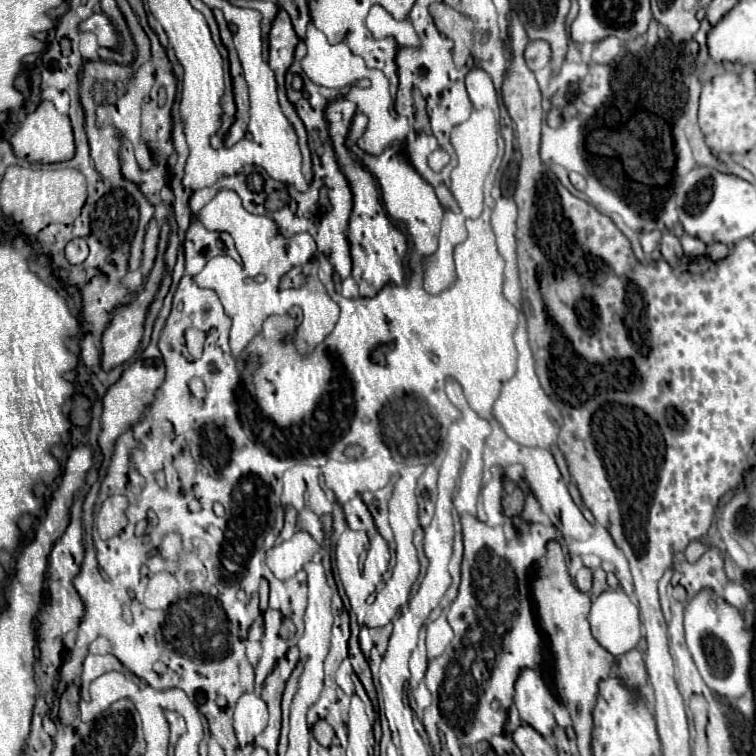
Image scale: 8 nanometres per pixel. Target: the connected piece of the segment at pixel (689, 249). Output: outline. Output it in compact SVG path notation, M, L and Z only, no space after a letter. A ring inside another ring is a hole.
M681 229L682 237L679 238L683 248L684 256L698 257L705 254L706 244L697 238L693 238L691 234L686 234ZM693 239L693 240L692 240Z

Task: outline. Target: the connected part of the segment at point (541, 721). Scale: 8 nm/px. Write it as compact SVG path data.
M523 670L515 682L515 706L525 724L533 726L541 736L551 736L555 722L555 698L547 690L541 674Z

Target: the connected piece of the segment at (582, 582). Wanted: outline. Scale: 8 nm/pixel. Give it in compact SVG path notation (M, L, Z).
M581 568L581 570L575 574L575 586L577 586L581 592L585 592L585 594L591 592L591 570L589 570L589 568Z

